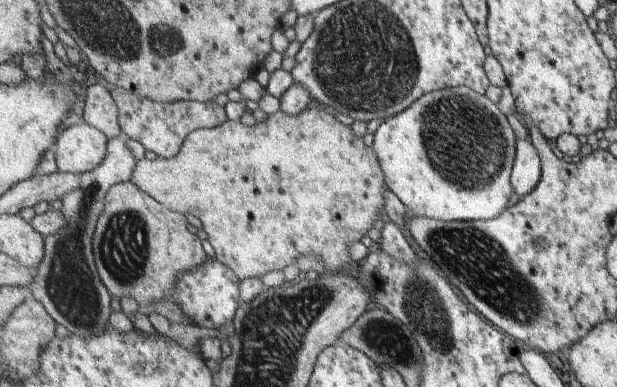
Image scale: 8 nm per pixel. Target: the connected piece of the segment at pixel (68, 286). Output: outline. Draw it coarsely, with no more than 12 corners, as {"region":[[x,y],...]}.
{"region":[[124,132],[62,199],[34,298],[70,333],[110,323],[93,238],[108,192],[138,161]]}

